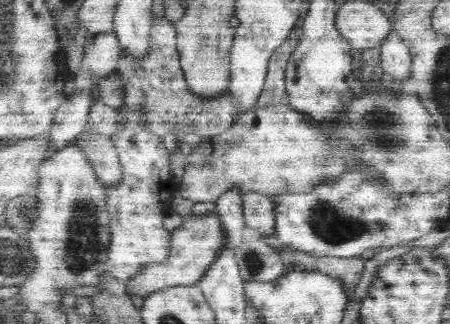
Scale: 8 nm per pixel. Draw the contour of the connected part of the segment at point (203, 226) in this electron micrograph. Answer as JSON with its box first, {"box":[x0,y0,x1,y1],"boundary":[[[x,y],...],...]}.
{"box":[127,212,225,298],"boundary":[[[213,212],[185,218],[181,226],[171,231],[167,261],[147,263],[131,281],[127,281],[129,295],[141,295],[146,298],[150,293],[163,288],[196,284],[207,273],[211,263],[215,263],[223,245],[225,232],[219,214]]]}

